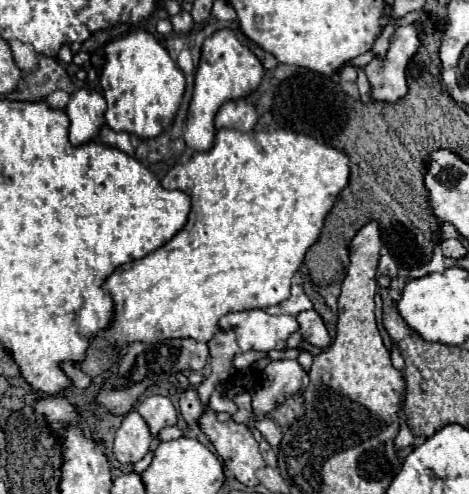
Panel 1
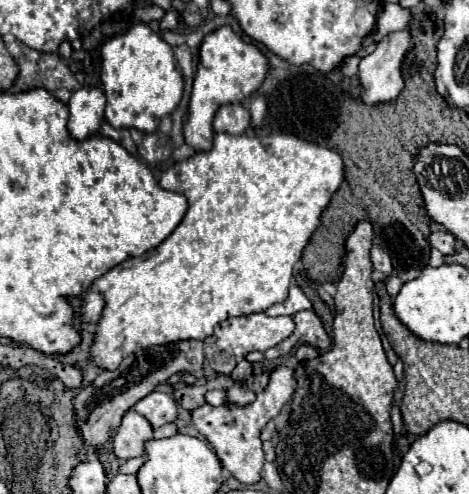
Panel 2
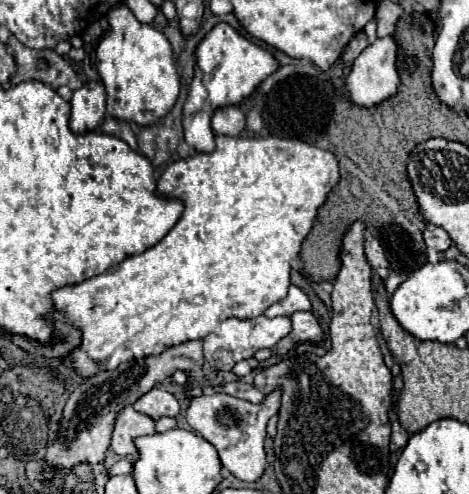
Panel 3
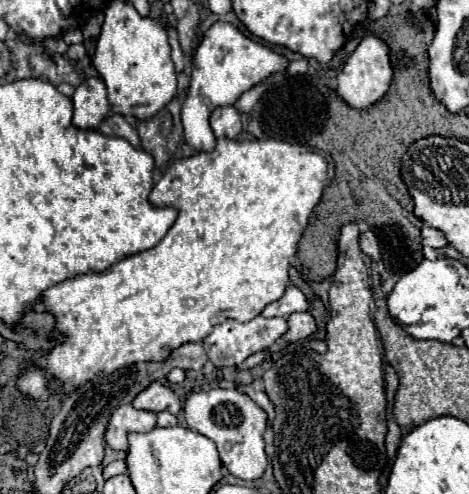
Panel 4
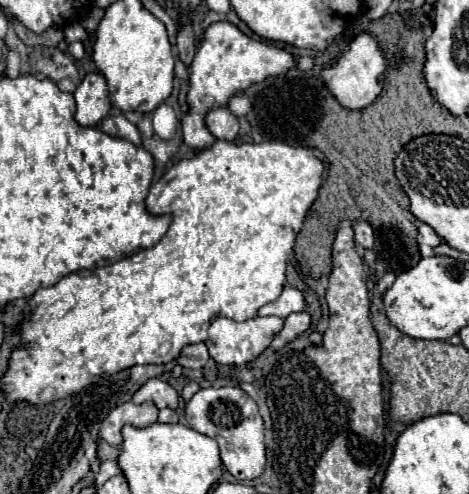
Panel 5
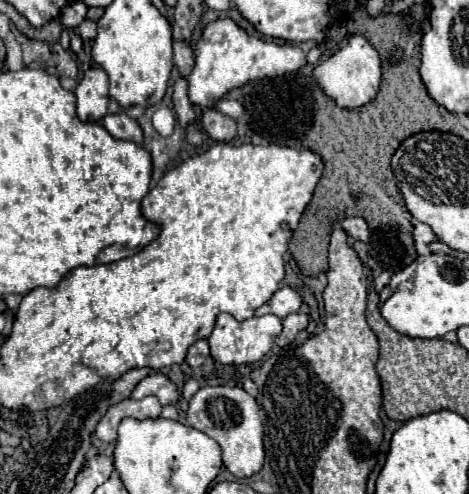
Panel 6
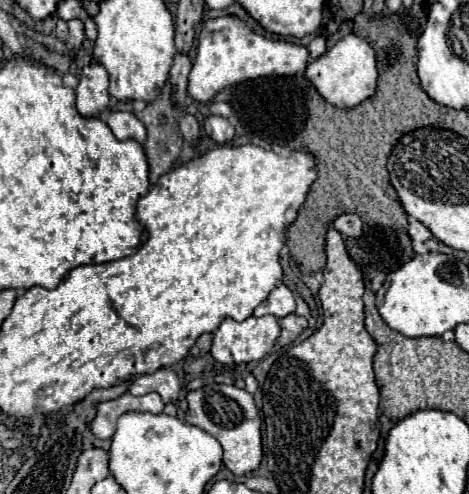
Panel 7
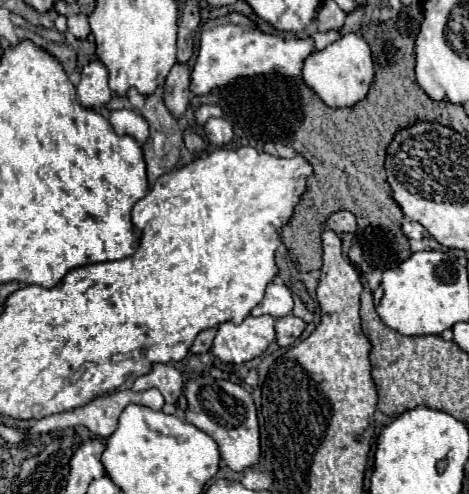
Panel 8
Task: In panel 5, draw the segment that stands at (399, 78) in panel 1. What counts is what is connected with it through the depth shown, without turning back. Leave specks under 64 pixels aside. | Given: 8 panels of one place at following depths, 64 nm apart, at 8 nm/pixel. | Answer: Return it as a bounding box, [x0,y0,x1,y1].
[322,34,386,110]

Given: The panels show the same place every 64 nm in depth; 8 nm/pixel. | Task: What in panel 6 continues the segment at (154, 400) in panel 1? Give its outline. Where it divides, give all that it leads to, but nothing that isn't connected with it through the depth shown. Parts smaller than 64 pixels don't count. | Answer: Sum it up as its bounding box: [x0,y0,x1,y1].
[132,372,178,406]

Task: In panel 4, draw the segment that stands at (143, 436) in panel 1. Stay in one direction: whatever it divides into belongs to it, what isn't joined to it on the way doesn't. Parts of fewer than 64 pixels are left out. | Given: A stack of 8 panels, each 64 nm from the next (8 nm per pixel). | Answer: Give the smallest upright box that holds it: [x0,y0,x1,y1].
[106,404,156,452]

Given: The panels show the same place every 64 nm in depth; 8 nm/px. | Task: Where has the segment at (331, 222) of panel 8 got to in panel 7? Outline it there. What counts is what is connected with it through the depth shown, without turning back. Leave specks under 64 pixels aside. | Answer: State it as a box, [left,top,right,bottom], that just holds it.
[334,214,362,238]

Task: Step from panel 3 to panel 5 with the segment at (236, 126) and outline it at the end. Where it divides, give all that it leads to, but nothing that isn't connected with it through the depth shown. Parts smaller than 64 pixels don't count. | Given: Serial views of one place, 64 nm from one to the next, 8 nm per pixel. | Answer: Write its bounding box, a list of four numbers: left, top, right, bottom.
[206,108,238,140]

